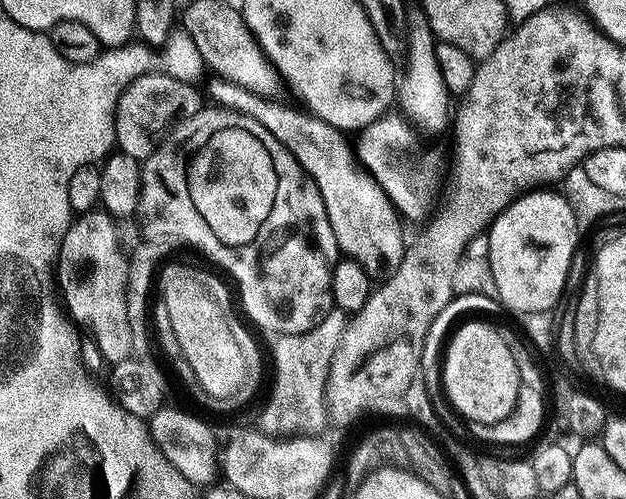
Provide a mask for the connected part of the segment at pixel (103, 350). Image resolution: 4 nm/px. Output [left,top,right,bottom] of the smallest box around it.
[59,210,134,365]

